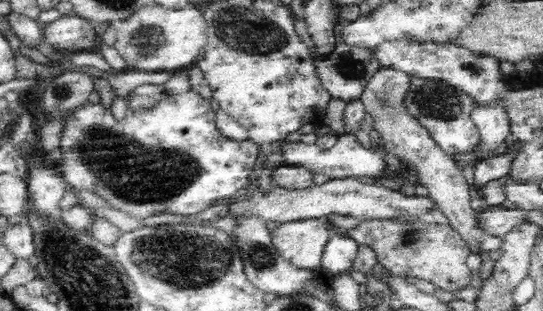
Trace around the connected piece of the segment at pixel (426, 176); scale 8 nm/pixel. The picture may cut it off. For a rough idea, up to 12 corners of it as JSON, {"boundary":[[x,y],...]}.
{"boundary":[[382,67],[360,99],[387,151],[480,250],[462,168],[407,109],[412,75]]}

